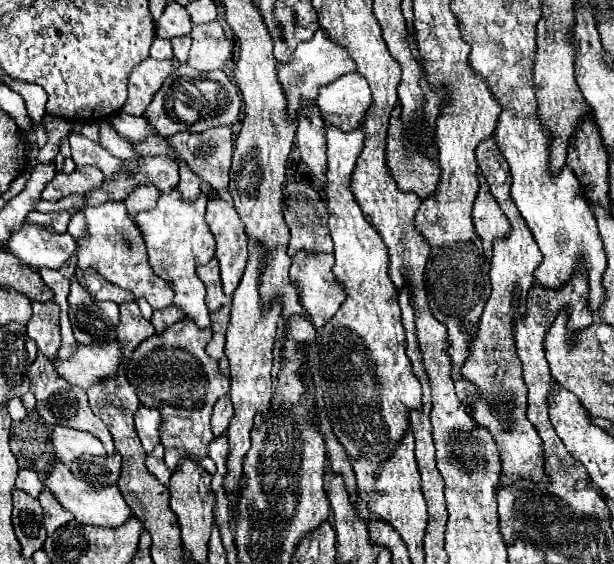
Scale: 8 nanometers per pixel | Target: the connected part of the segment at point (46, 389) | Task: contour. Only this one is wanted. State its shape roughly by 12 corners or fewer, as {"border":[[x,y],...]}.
{"border":[[38,353],[30,367],[36,411],[50,425],[98,437],[108,455],[108,427],[82,387],[64,381]]}

